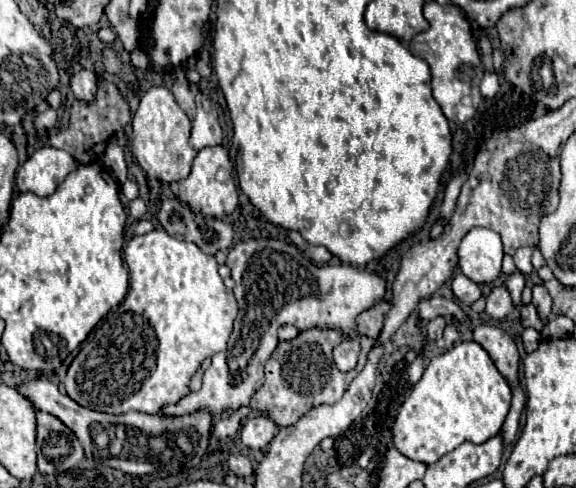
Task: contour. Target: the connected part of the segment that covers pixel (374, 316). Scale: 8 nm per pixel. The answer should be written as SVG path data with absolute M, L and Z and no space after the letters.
M378 301L370 311L364 311L360 317L358 317L358 331L366 337L372 337L372 339L378 339L380 335L380 329L384 327L384 317L388 315L388 309L392 305L388 301Z

